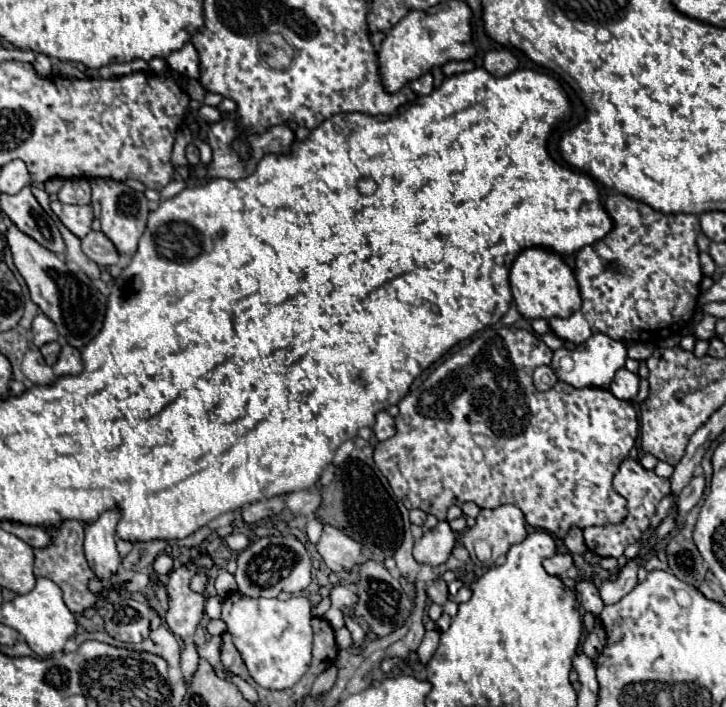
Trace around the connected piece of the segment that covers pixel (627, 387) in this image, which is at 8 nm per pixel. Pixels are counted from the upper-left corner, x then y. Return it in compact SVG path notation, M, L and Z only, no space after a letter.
M619 369L615 373L615 379L609 387L609 391L617 397L617 399L635 399L637 391L639 391L639 375L637 373L631 373L627 369Z

